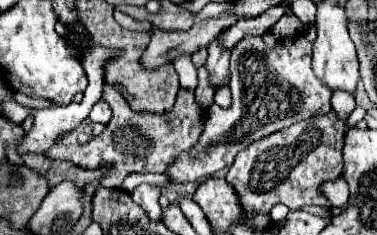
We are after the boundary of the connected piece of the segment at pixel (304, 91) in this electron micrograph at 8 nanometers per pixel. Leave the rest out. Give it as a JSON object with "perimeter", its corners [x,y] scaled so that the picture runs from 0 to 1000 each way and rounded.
{"perimeter":[[[793,153],[735,179],[724,213],[708,213],[692,162],[645,162],[613,221],[613,460],[560,451],[544,511],[544,553],[523,596],[523,621],[475,655],[432,740],[459,783],[501,783],[544,766],[570,732],[618,698],[623,664],[666,604],[714,579],[782,519],[814,511],[878,468],[878,383],[862,383],[825,289],[830,187]]]}

